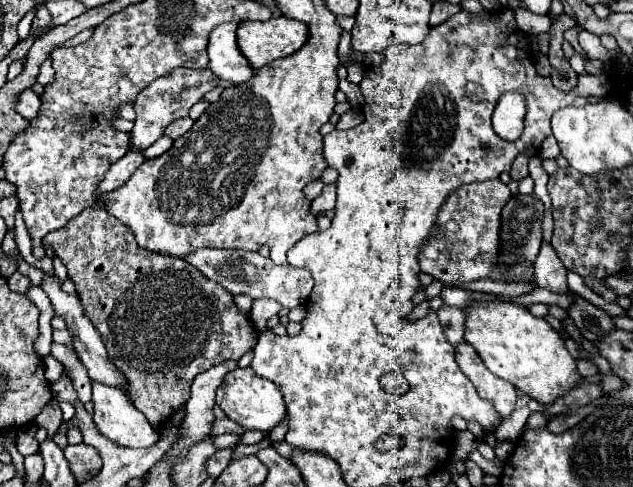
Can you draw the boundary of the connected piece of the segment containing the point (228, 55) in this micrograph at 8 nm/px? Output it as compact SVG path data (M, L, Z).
M225 23L215 27L209 37L207 53L209 53L209 67L211 71L231 85L241 85L253 79L257 73L251 63L247 63L245 55L237 47L237 23Z

